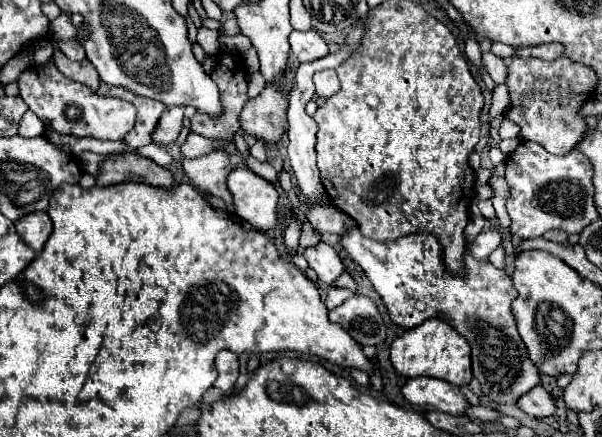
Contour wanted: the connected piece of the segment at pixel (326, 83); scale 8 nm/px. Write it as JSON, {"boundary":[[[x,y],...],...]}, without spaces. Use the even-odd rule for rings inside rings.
{"boundary":[[[321,70],[313,76],[315,82],[315,92],[321,98],[329,98],[339,90],[339,78],[335,70]]]}

